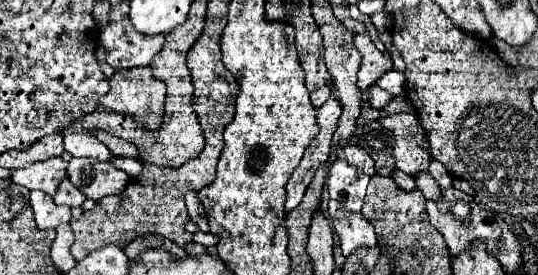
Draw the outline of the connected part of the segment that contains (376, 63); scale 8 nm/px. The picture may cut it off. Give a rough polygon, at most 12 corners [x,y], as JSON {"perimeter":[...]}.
{"perimeter":[[353,35],[363,55],[357,85],[365,91],[385,71],[393,69],[389,57],[369,39]]}

